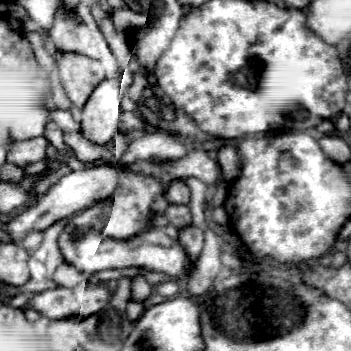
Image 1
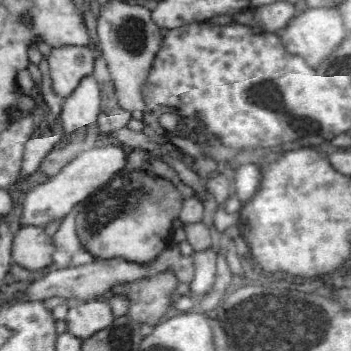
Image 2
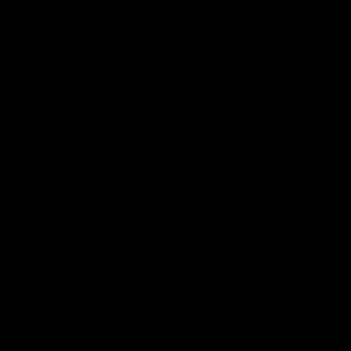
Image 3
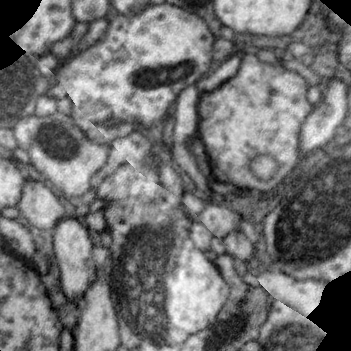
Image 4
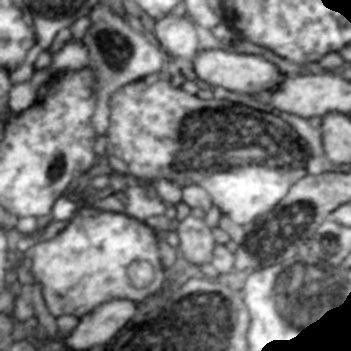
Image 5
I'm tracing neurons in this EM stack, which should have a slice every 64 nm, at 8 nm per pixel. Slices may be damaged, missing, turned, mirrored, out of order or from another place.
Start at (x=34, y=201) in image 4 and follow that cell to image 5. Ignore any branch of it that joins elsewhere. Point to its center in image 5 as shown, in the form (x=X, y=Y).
(x=177, y=36)

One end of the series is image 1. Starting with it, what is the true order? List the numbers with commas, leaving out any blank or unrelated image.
1, 2, 4, 5

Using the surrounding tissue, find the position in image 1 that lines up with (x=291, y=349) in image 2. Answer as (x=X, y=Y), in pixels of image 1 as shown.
(x=278, y=335)

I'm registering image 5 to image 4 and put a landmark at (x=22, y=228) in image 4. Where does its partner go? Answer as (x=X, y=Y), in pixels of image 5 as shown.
(x=196, y=15)

